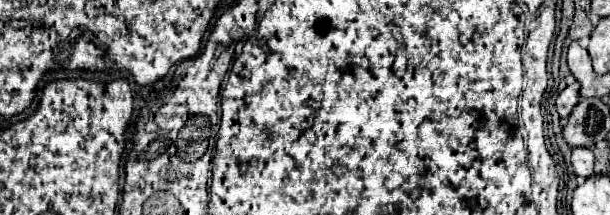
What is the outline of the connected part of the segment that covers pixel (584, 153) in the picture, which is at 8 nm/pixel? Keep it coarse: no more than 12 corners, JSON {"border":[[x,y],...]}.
{"border":[[575,147],[571,165],[577,177],[593,175],[593,151]]}

